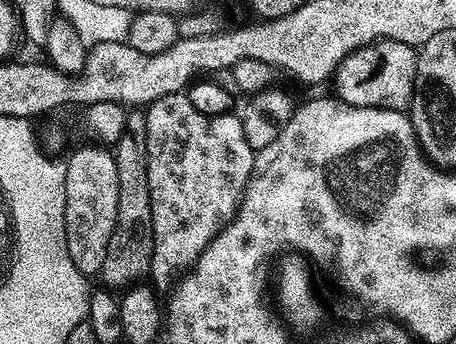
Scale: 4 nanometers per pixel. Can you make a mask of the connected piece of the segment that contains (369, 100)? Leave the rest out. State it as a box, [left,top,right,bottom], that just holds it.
[331,40,418,111]

